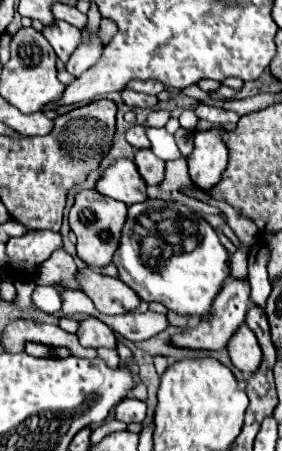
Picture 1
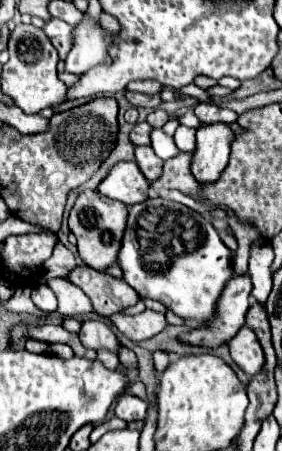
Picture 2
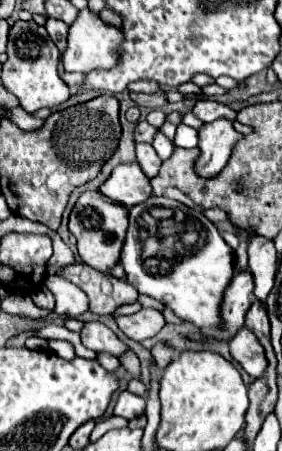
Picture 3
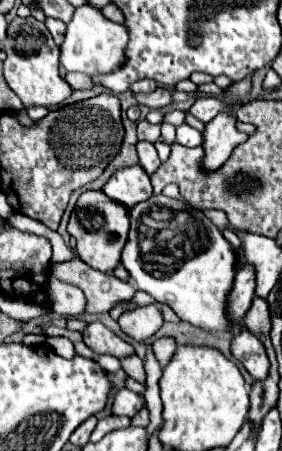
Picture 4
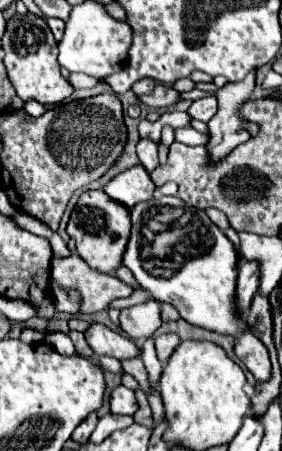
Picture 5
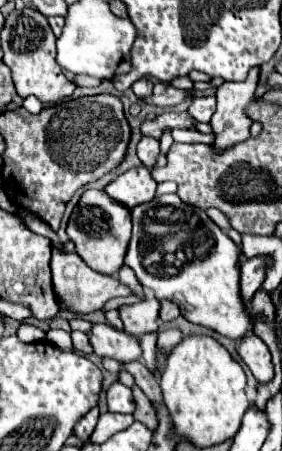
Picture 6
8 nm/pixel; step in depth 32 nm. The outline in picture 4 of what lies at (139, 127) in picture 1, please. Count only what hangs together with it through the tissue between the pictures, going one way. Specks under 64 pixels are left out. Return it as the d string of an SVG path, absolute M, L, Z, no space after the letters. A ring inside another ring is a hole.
M140 120L138 122L138 140L156 142L160 138L160 126L162 124L150 124L148 120Z

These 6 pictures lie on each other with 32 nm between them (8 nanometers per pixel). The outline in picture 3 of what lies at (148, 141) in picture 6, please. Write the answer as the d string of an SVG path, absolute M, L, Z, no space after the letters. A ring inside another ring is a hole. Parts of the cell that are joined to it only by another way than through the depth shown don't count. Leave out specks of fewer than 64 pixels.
M136 144L136 156L138 156L138 164L144 170L144 174L148 178L156 176L156 170L160 170L162 160L158 158L154 146L152 144Z

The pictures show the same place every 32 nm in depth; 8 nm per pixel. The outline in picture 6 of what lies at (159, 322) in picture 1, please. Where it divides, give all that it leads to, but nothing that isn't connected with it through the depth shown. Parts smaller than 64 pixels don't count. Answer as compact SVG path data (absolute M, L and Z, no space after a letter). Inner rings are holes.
M148 296L136 304L128 304L119 308L120 316L124 320L124 330L132 332L134 336L142 336L158 328L158 310L160 300Z

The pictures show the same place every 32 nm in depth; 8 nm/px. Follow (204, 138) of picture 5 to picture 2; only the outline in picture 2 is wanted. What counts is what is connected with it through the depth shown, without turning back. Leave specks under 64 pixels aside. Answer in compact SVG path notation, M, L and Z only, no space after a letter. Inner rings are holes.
M178 126L176 134L174 134L174 142L180 150L194 150L194 140L196 140L196 130L188 128L188 126Z

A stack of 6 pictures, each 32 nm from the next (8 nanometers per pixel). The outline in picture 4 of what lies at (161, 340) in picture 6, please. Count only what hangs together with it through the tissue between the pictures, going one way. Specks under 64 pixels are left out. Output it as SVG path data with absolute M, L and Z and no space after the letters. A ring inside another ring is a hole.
M164 336L164 338L154 340L154 344L152 344L152 346L154 346L154 354L156 354L156 358L158 358L160 366L166 366L166 364L170 362L170 358L172 358L174 350L176 350L176 342L174 342L172 338Z

